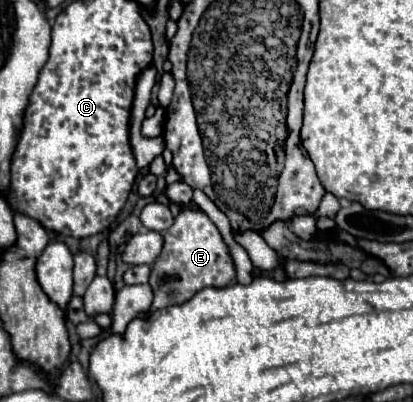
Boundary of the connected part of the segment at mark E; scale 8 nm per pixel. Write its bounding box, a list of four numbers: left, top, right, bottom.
[138,209,236,319]

